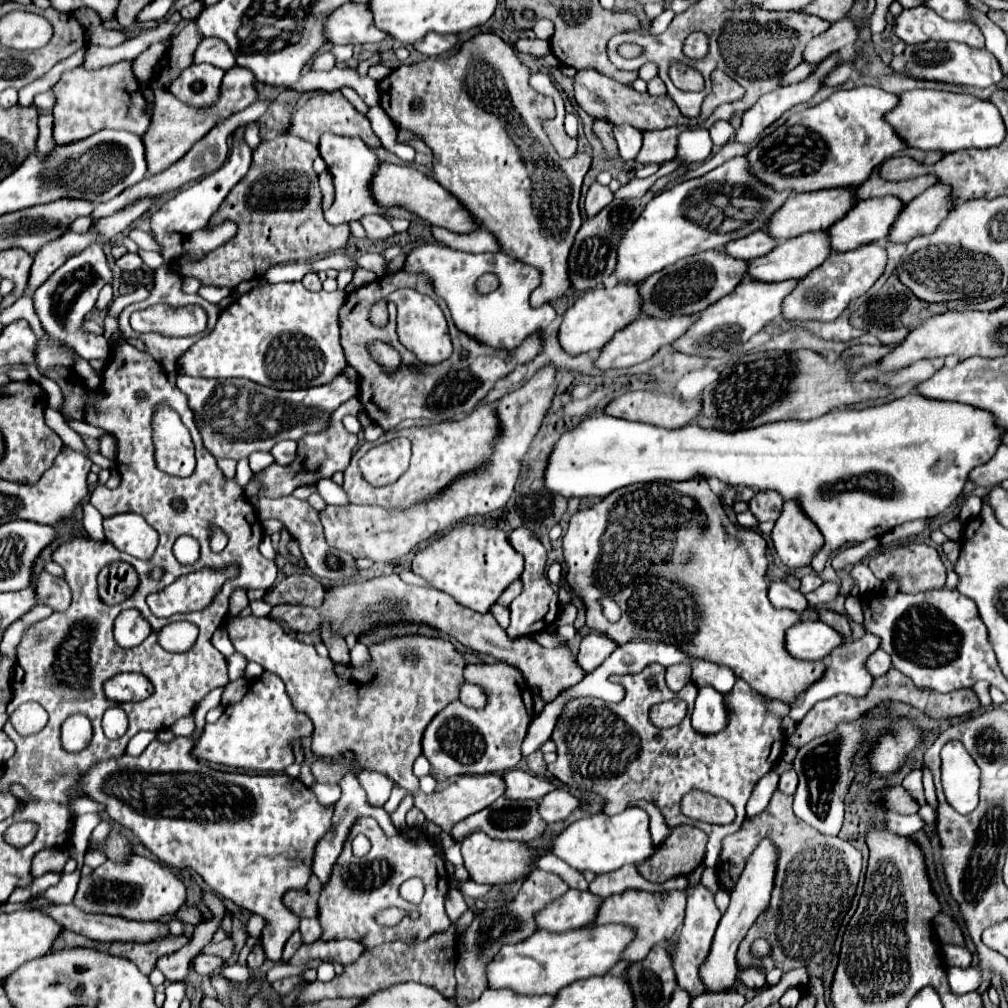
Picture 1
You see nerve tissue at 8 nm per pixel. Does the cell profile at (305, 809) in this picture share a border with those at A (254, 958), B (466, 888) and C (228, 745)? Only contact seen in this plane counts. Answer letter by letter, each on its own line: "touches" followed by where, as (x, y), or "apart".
A: touches (263, 949)
B: apart
C: touches (193, 749)

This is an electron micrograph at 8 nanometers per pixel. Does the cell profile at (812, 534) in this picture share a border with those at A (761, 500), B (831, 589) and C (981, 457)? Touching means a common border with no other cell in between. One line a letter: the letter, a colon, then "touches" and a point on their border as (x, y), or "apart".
A: touches (781, 511)
B: apart
C: touches (812, 523)

